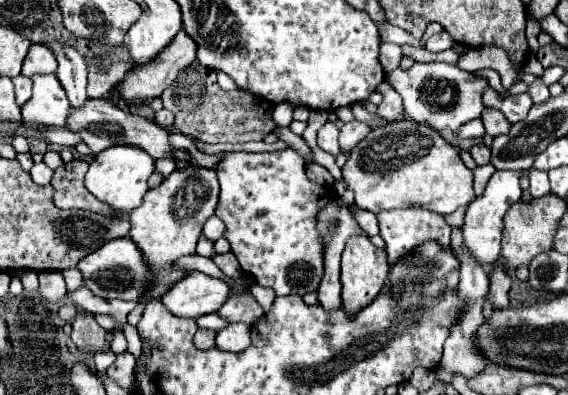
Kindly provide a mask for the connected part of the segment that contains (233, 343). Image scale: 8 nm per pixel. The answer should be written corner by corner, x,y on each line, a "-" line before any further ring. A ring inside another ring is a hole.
229,324
217,332
217,348
229,352
241,352
251,344
251,328
247,324

